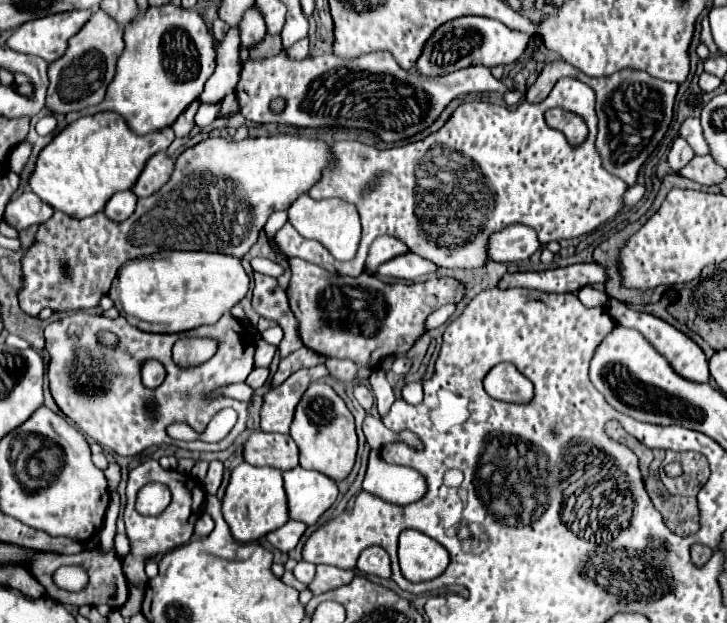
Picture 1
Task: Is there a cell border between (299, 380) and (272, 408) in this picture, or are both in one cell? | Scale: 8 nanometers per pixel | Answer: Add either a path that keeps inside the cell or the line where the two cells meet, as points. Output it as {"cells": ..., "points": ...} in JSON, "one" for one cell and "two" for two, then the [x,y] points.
{"cells":"one","points":[[291,398]]}

